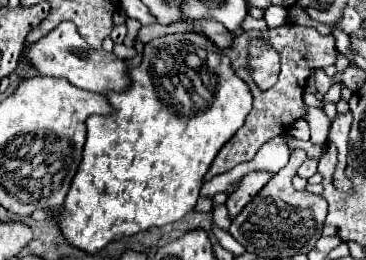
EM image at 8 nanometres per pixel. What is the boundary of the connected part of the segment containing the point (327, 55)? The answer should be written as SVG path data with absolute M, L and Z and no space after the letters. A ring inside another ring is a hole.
M287 23L287 25L277 27L271 33L245 31L241 35L233 37L231 47L227 47L223 53L231 59L231 65L233 65L233 71L235 71L236 75L249 85L251 95L253 95L253 109L247 115L245 125L217 153L215 161L211 163L211 167L209 167L207 175L205 175L205 181L209 181L215 175L221 175L221 173L231 171L239 163L251 161L255 157L257 149L263 143L267 143L269 139L273 139L277 135L287 133L291 129L291 125L299 117L325 117L325 111L323 109L307 107L303 103L303 87L305 87L305 81L307 81L307 77L311 75L313 69L321 69L335 64L338 51L335 47L335 38L333 35L322 36L312 27L289 25ZM253 39L267 40L270 45L273 45L275 50L281 53L281 73L279 73L279 81L271 89L267 89L267 91L259 91L251 79L248 64L248 45Z

